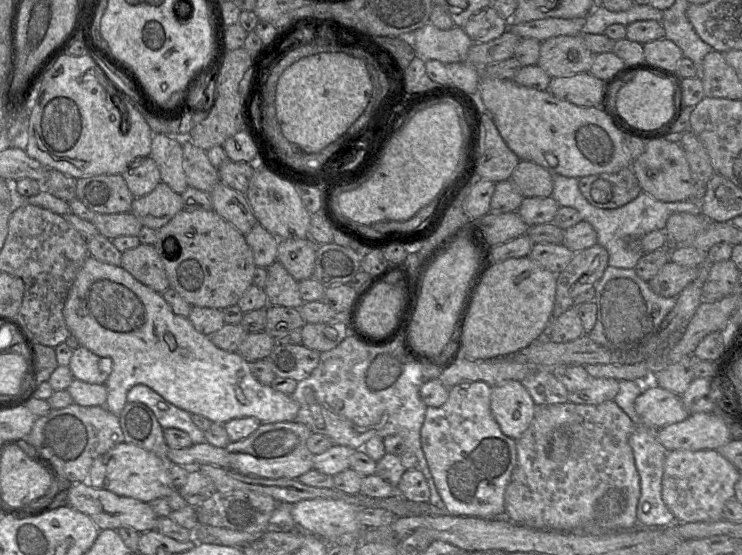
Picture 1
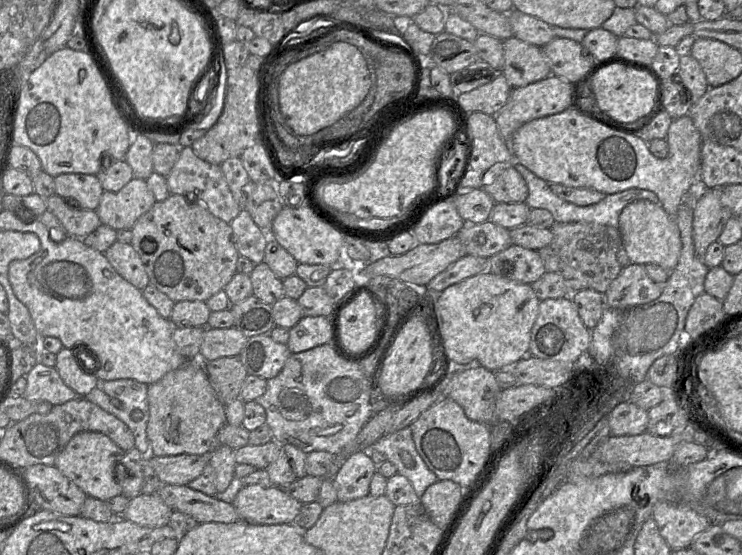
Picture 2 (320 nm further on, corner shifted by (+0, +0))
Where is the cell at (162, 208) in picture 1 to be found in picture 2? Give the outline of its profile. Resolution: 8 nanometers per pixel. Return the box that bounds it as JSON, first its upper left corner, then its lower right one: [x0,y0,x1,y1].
[95,177,156,230]

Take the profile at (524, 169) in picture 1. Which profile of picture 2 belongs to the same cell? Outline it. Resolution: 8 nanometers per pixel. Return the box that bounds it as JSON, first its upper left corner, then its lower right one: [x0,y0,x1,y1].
[481,164,528,203]

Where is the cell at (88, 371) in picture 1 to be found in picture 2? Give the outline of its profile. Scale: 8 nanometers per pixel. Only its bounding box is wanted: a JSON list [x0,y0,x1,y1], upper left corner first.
[55,347,99,397]

